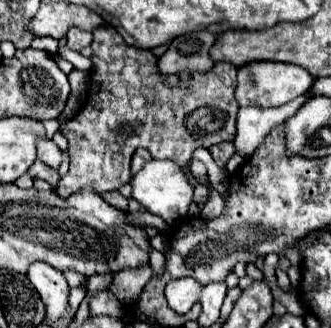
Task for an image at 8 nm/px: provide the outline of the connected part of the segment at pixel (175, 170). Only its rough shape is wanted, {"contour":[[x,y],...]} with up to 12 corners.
{"contour":[[171,160],[147,162],[133,198],[169,226],[183,220],[195,186]]}

